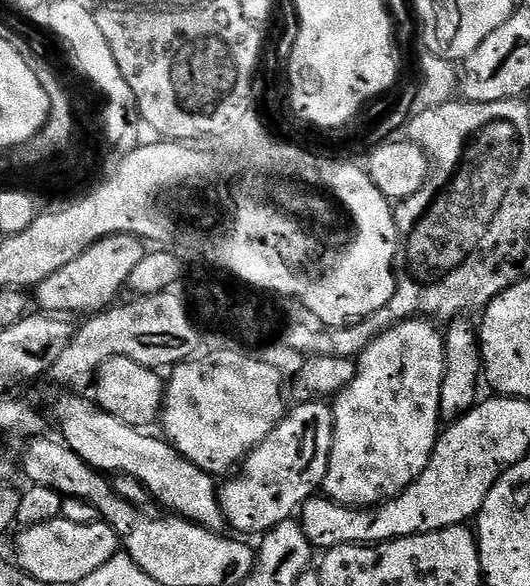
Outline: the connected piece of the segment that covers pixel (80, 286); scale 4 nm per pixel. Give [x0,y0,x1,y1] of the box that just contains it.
[33,233,145,317]

